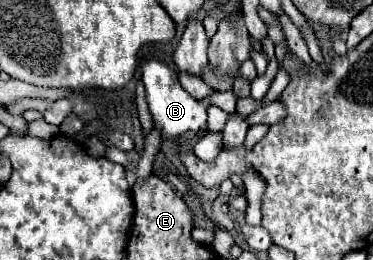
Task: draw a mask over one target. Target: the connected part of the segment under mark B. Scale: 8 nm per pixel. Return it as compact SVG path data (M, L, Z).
M145 59L141 63L141 71L143 71L141 79L145 85L147 105L149 105L149 113L153 119L153 129L159 129L163 139L175 139L187 131L193 131L193 133L207 131L207 107L209 105L222 107L229 114L236 111L237 97L232 91L216 92L209 99L197 101L181 87L177 79L177 71L173 71L169 65L157 59Z

